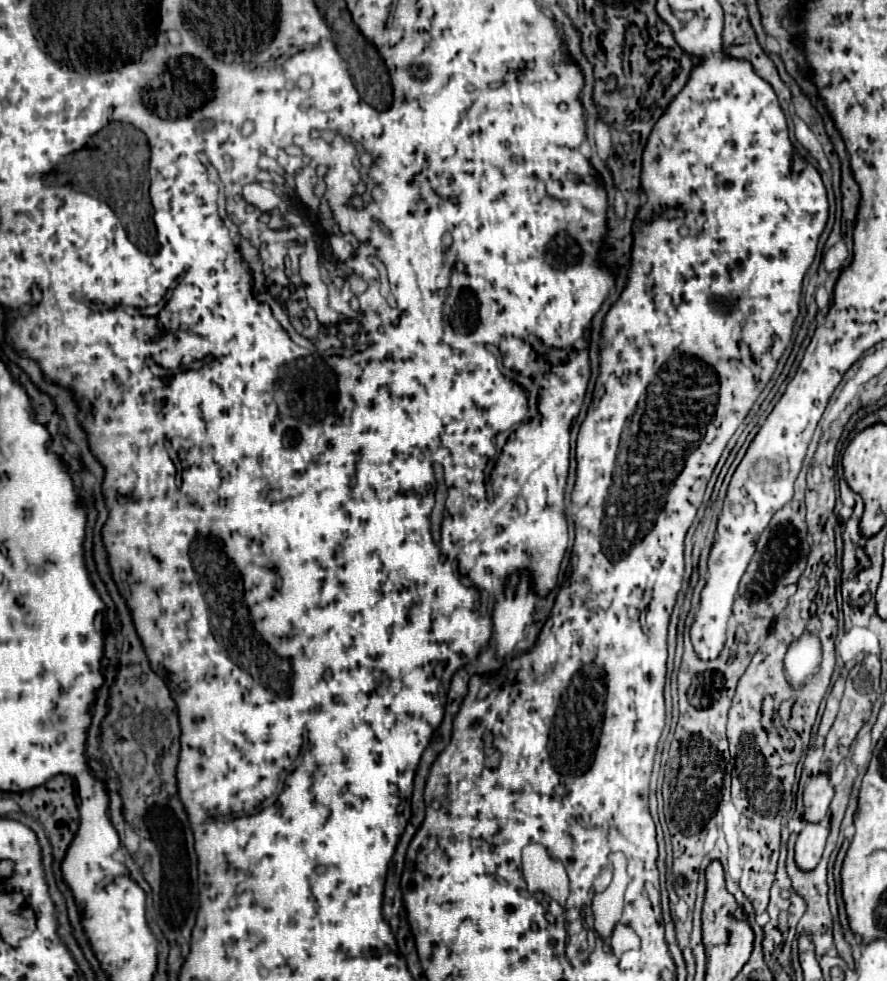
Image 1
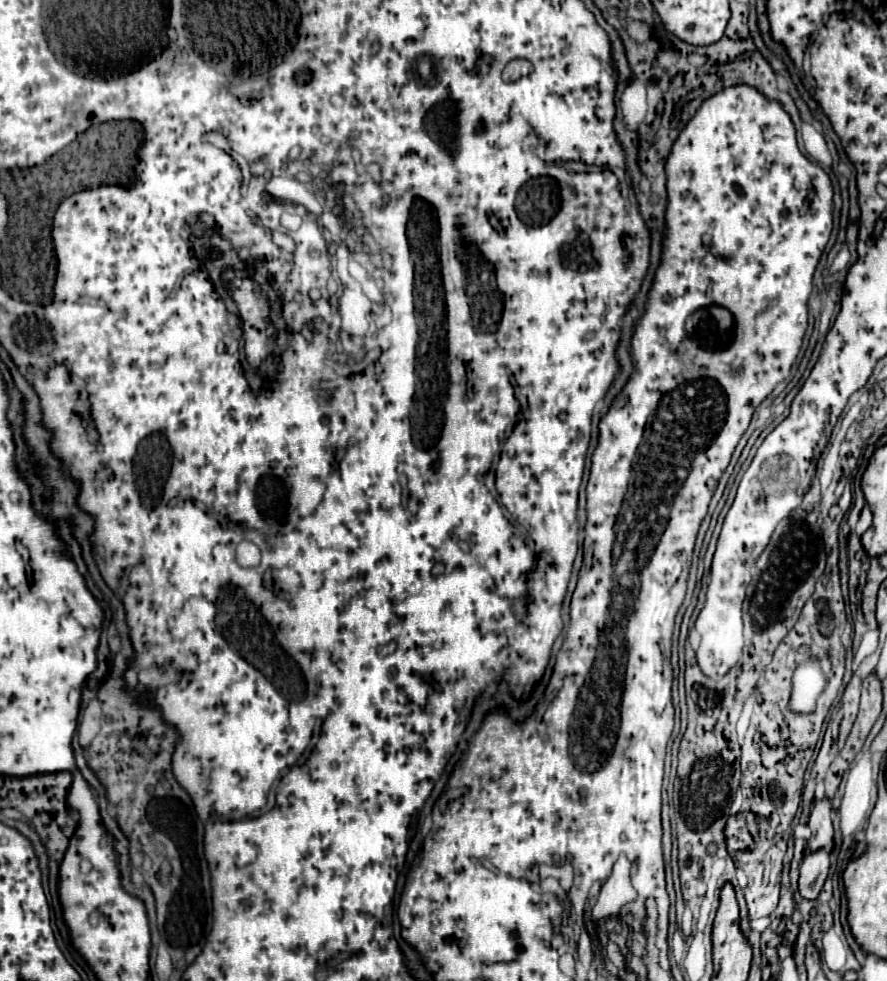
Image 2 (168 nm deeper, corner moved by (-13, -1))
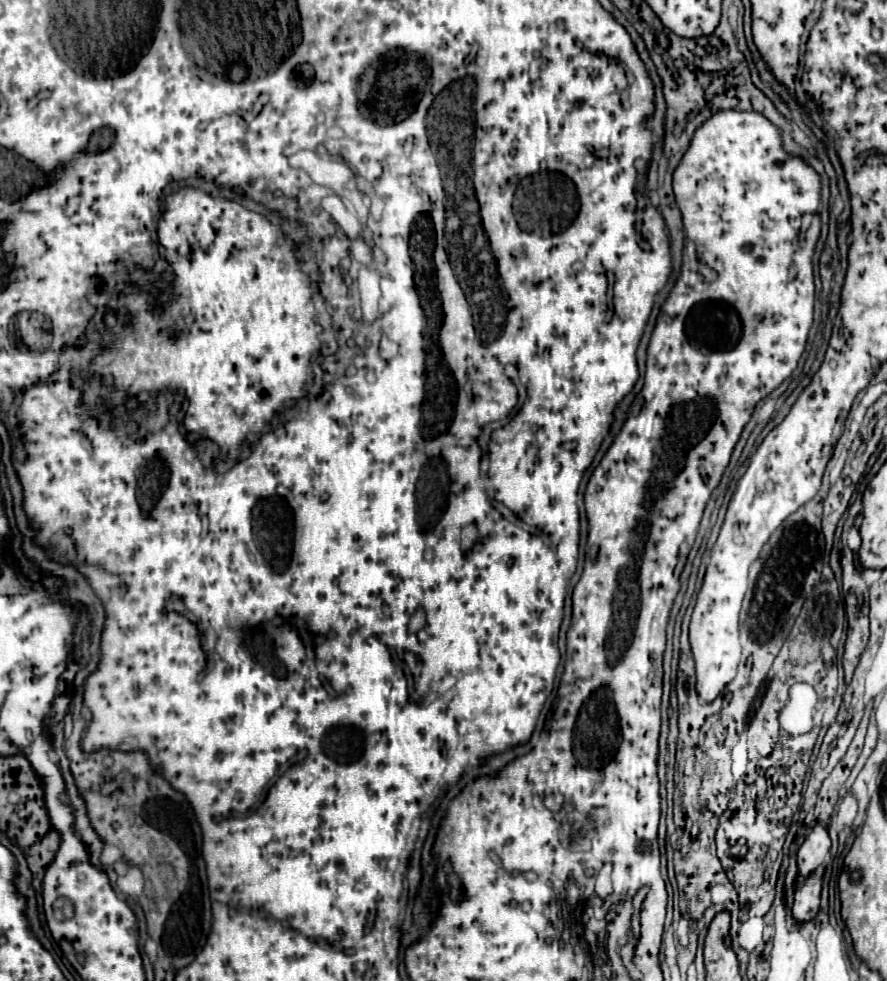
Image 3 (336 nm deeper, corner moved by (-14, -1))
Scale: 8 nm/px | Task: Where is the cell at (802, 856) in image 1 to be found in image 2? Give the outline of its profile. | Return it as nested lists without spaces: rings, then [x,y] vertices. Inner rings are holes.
[[[819,849],[815,853],[807,853],[801,863],[799,875],[799,893],[803,899],[817,899],[829,871],[829,853]]]

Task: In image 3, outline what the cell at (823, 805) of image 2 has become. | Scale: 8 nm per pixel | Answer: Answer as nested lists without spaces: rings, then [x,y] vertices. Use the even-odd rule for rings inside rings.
[[[816,825],[812,829],[812,833],[806,837],[806,841],[802,843],[802,847],[798,849],[798,871],[802,877],[810,875],[812,871],[816,871],[822,861],[826,859],[828,851],[830,851],[830,835],[828,829],[824,825]]]

